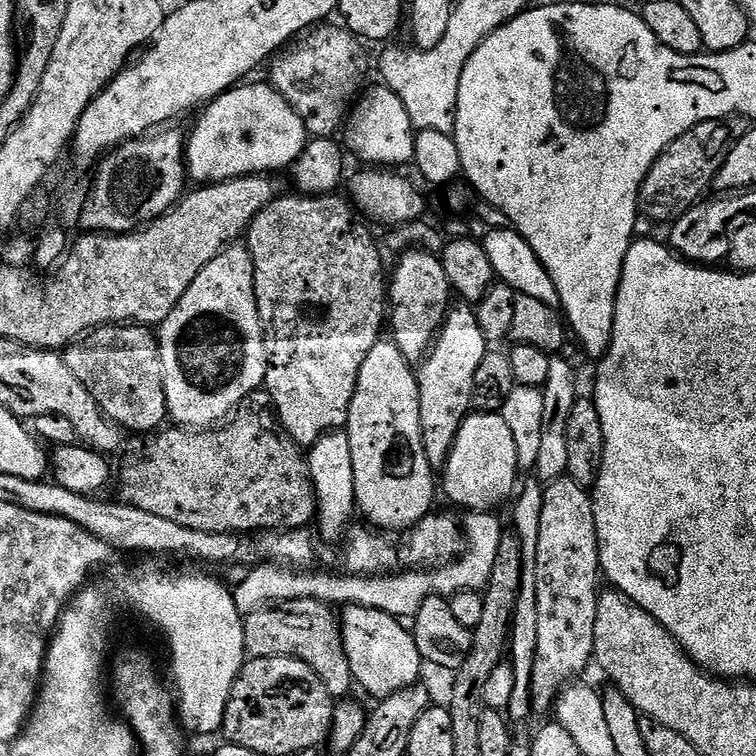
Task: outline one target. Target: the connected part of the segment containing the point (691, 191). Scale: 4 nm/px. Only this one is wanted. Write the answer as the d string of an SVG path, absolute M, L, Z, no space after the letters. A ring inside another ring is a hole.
M727 116L721 120L711 120L708 124L700 124L695 130L682 134L654 162L654 166L646 174L640 187L640 212L648 215L656 224L671 225L686 210L705 199L704 192L716 183L716 176L722 170L730 150L745 134L750 124L745 117Z

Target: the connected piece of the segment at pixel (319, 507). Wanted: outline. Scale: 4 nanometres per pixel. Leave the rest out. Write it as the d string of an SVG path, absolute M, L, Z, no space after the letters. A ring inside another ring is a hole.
M347 431L328 432L307 449L308 473L316 491L316 520L324 540L343 541L353 527L352 515L357 515L354 494L354 458L350 458L350 438Z

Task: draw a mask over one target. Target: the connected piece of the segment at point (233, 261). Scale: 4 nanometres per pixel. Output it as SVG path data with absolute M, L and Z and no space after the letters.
M233 242L225 246L200 271L198 278L194 278L194 282L190 282L190 290L186 290L186 294L182 294L178 306L174 306L172 313L166 317L163 324L159 325L158 343L160 346L160 361L162 362L162 378L164 379L164 389L166 390L166 406L168 407L168 415L173 425L185 430L215 429L217 426L223 425L239 409L240 405L247 400L250 393L261 391L264 388L268 359L266 358L266 350L264 349L264 327L260 325L260 315L258 314L258 306L256 305L254 262L252 261L252 255L247 243Z

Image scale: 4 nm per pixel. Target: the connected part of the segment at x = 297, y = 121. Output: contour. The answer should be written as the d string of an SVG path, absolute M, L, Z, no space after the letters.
M268 82L247 84L230 88L211 101L199 113L200 121L193 126L192 137L187 137L186 172L197 180L197 185L223 184L237 176L276 174L279 168L291 169L308 145L306 126L284 95Z

